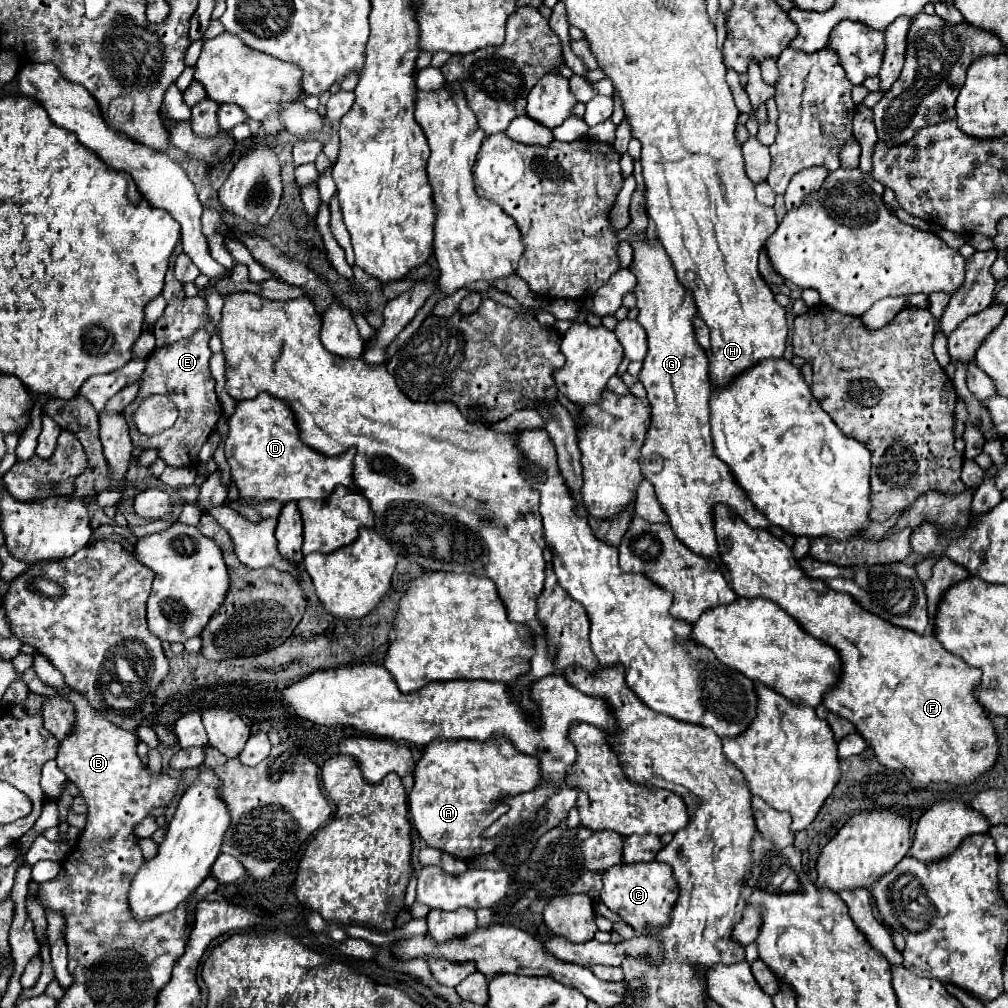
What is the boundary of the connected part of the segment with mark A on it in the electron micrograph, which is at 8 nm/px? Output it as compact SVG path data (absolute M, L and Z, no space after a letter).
M495 737L483 743L437 738L423 749L413 777L415 785L409 793L409 813L419 837L427 845L435 845L435 849L443 849L463 859L493 853L499 841L513 837L513 833L501 833L495 839L481 837L483 831L503 813L503 807L489 811L493 801L503 795L531 791L541 783L539 759L517 751L507 737Z

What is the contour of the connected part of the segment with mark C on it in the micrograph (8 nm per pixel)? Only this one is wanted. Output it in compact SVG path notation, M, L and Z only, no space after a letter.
M659 861L639 863L639 865L623 863L603 873L601 901L641 935L667 927L677 899L679 899L679 885L673 877L673 869L667 863Z

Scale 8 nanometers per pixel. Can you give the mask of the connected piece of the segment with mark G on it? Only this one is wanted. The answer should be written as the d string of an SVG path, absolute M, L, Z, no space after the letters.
M631 237L633 261L629 269L637 277L633 295L637 299L639 317L649 341L649 353L643 361L639 381L647 389L651 405L651 427L647 441L641 449L640 466L645 479L655 487L655 495L669 515L669 523L679 541L691 551L719 559L717 539L713 529L713 507L725 503L739 515L753 515L755 527L769 527L769 521L755 509L747 493L739 487L729 465L715 455L709 423L709 359L701 345L695 341L693 317L697 307L689 289L677 277L669 255L657 237Z

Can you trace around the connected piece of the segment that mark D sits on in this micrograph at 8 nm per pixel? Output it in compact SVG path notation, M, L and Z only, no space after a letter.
M261 393L255 399L239 401L235 413L229 417L229 435L225 439L225 457L231 467L231 481L239 489L241 499L247 501L299 501L323 499L337 485L355 489L353 485L353 455L347 451L337 457L325 457L307 447L299 439L295 417L287 403Z

